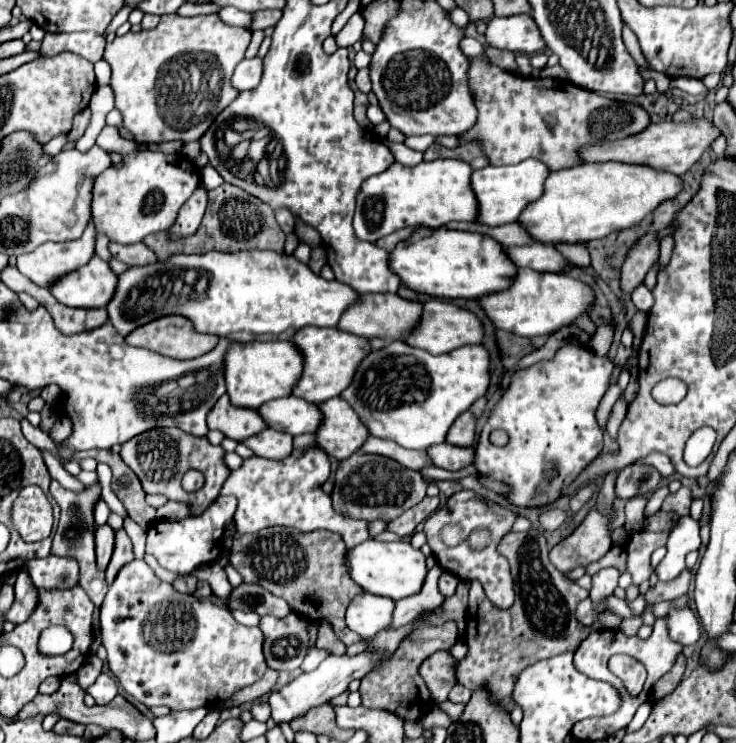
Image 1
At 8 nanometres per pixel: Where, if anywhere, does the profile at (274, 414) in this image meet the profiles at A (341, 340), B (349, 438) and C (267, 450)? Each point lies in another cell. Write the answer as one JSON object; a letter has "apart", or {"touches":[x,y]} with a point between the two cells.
{"A":{"touches":[305,399]},"B":{"touches":[322,420]},"C":{"touches":[281,431]}}

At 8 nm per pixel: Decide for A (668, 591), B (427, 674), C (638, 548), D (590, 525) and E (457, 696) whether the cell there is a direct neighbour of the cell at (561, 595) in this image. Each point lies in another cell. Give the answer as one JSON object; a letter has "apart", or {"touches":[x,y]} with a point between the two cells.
{"A":"apart","B":{"touches":[456,672]},"C":"apart","D":{"touches":[552,562]},"E":{"touches":[465,686]}}

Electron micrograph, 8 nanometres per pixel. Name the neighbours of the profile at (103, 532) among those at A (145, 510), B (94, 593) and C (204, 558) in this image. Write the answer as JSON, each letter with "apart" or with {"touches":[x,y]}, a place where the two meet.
{"A":"apart","B":{"touches":[94,551]},"C":"apart"}

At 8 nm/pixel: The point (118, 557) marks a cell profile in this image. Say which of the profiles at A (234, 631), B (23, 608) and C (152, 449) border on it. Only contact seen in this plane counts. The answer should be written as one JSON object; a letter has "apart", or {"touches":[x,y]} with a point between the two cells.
{"A":{"touches":[119,570]},"B":"apart","C":"apart"}

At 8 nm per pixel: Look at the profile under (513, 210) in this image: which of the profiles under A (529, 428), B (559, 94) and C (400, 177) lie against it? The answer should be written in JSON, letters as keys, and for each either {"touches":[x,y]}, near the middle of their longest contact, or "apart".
{"A":"apart","B":{"touches":[521,161]},"C":{"touches":[475,195]}}

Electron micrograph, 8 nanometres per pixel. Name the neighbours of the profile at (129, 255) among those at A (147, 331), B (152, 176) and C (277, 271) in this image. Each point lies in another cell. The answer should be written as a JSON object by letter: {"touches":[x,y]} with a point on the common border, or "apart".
{"A":"apart","B":{"touches":[126,244]},"C":{"touches":[143,265]}}

